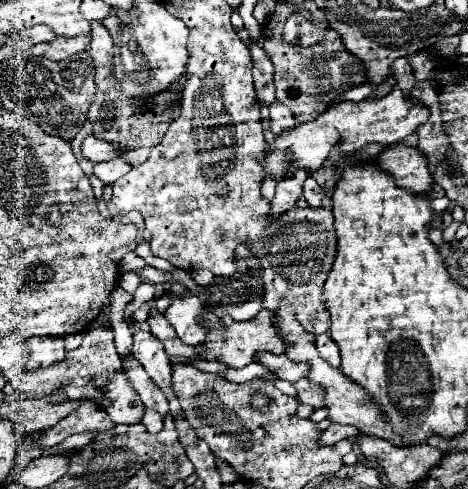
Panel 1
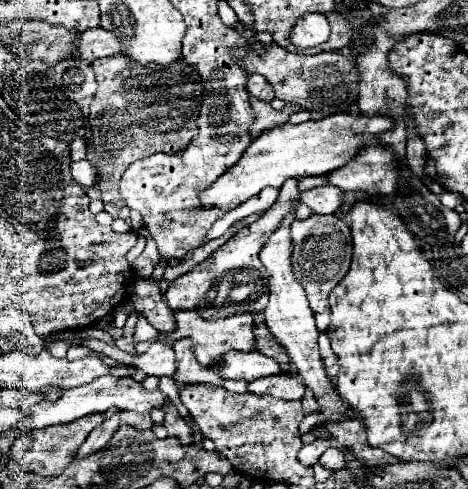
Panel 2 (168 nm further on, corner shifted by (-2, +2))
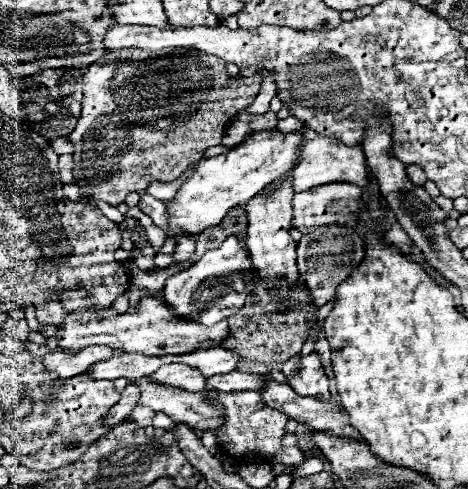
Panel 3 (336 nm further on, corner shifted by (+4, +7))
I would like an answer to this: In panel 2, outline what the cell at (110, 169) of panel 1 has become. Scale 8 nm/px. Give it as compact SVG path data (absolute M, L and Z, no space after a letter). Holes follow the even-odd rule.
M76 161L76 163L72 163L72 177L80 183L80 185L86 185L86 187L90 187L90 185L94 185L98 179L98 171L92 167L92 163L90 161Z

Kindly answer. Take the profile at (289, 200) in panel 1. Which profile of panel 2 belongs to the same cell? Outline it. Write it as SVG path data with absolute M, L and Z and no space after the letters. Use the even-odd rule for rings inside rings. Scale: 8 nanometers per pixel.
M288 179L276 203L252 225L240 229L226 245L216 251L214 263L208 265L198 265L196 269L188 271L186 275L180 275L176 281L170 283L166 291L166 303L172 311L180 309L196 309L206 317L228 317L228 315L238 315L244 311L250 313L260 313L268 305L268 283L266 283L266 269L258 259L258 253L262 245L268 241L268 237L278 229L282 219L286 215L294 215L296 205L300 201L300 189L298 189L298 179Z

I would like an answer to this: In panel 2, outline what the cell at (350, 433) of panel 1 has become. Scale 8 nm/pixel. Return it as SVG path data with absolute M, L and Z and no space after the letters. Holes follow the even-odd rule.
M318 437L316 441L312 441L312 443L308 443L308 445L304 445L304 447L300 449L298 459L300 459L304 465L312 467L312 465L318 463L320 455L322 455L328 447L332 447L332 443L334 443L332 437Z

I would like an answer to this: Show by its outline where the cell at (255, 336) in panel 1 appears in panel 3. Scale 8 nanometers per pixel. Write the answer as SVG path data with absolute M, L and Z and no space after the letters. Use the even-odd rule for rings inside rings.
M64 290L58 294L58 300L64 302L68 316L58 326L58 344L62 348L80 350L92 344L110 346L122 352L136 352L146 356L156 354L182 354L192 352L196 348L212 348L220 346L224 336L228 336L226 320L206 328L194 320L176 320L172 316L172 308L168 308L162 300L152 296L142 296L136 308L128 308L126 312L116 312L114 308L96 308L88 300L86 290Z

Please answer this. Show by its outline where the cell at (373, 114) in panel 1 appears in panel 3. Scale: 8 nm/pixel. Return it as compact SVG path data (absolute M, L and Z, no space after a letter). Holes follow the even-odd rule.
M276 130L254 132L240 146L220 156L202 158L194 168L194 174L186 178L176 196L166 202L168 208L168 230L166 236L174 238L180 234L196 236L206 228L218 226L230 208L244 206L252 196L264 190L268 184L288 174L300 160L300 146L306 142L302 132L282 134Z

